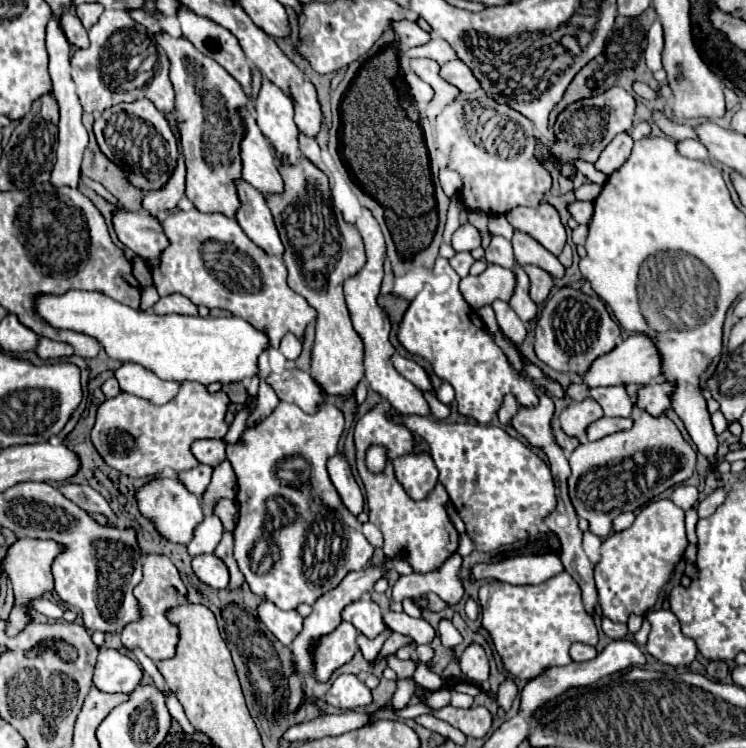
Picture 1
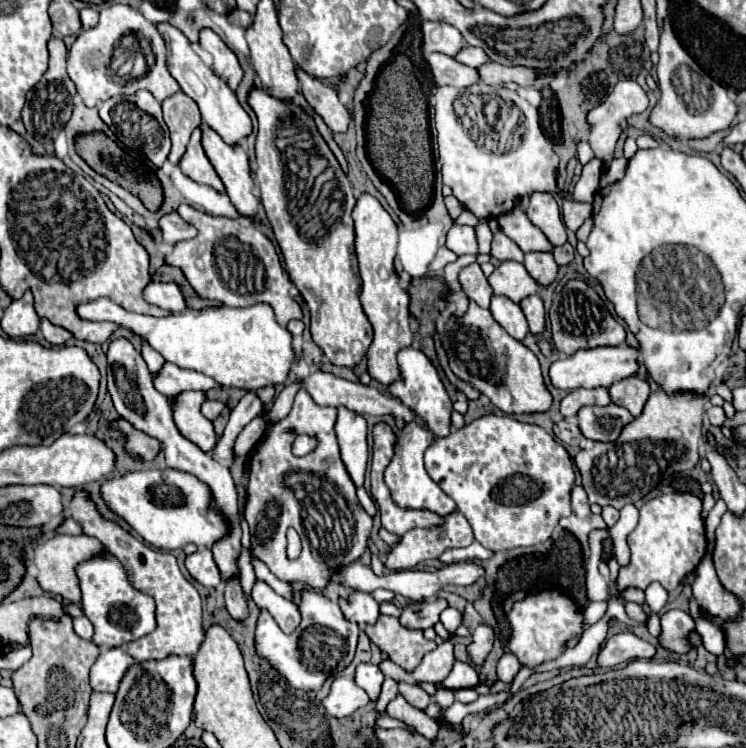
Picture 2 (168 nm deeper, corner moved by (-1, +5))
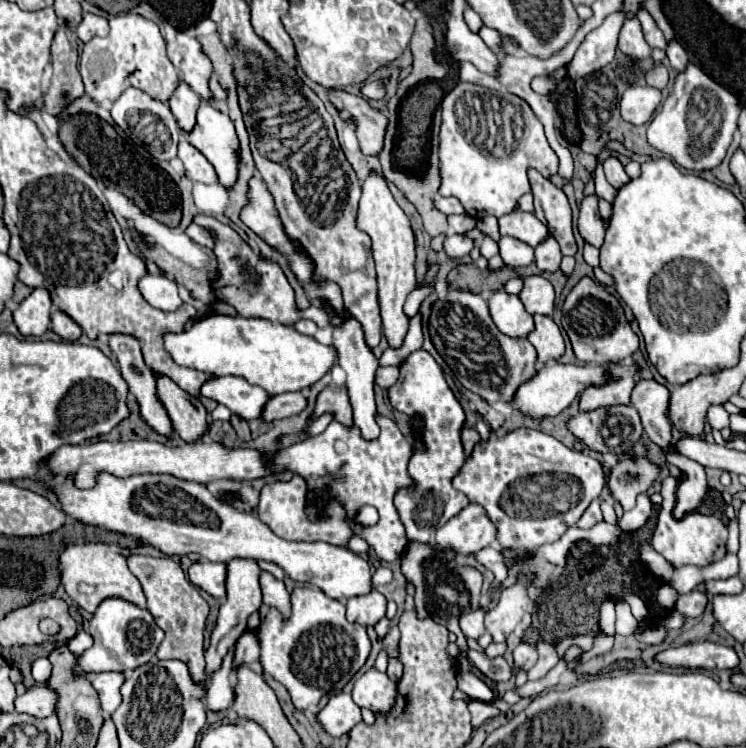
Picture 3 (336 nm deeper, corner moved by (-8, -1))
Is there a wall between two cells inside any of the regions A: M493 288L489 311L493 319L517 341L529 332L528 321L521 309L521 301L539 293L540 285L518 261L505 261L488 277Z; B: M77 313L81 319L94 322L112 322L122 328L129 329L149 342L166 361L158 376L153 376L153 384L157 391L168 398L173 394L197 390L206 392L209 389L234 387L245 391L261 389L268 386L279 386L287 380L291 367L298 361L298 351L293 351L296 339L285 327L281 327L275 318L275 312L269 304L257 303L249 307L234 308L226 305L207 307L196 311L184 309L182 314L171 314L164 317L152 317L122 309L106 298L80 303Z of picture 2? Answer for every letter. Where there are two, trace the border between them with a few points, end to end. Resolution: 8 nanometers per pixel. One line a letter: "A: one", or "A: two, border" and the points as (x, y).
A: two, border (493, 294), (503, 294), (519, 304)
B: two, border (166, 362), (170, 361), (184, 368), (191, 368), (202, 372), (214, 378), (221, 385)

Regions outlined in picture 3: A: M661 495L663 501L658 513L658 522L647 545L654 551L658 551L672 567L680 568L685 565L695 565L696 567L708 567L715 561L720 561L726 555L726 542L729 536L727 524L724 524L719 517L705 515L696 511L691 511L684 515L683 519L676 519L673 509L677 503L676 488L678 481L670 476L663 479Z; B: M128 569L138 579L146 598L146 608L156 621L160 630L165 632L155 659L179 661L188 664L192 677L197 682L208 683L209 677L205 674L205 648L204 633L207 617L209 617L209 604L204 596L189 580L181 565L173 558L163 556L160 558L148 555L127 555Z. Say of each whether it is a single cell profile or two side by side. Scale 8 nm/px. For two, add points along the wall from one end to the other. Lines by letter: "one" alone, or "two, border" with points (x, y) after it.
A: one
B: one

